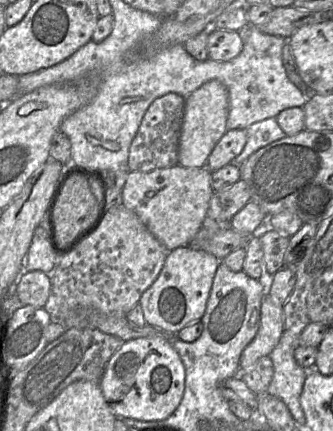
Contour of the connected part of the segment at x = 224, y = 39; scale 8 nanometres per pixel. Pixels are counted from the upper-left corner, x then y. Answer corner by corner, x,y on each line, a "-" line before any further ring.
211,28
208,30
208,56
213,61
230,61
241,53
243,46
240,32

